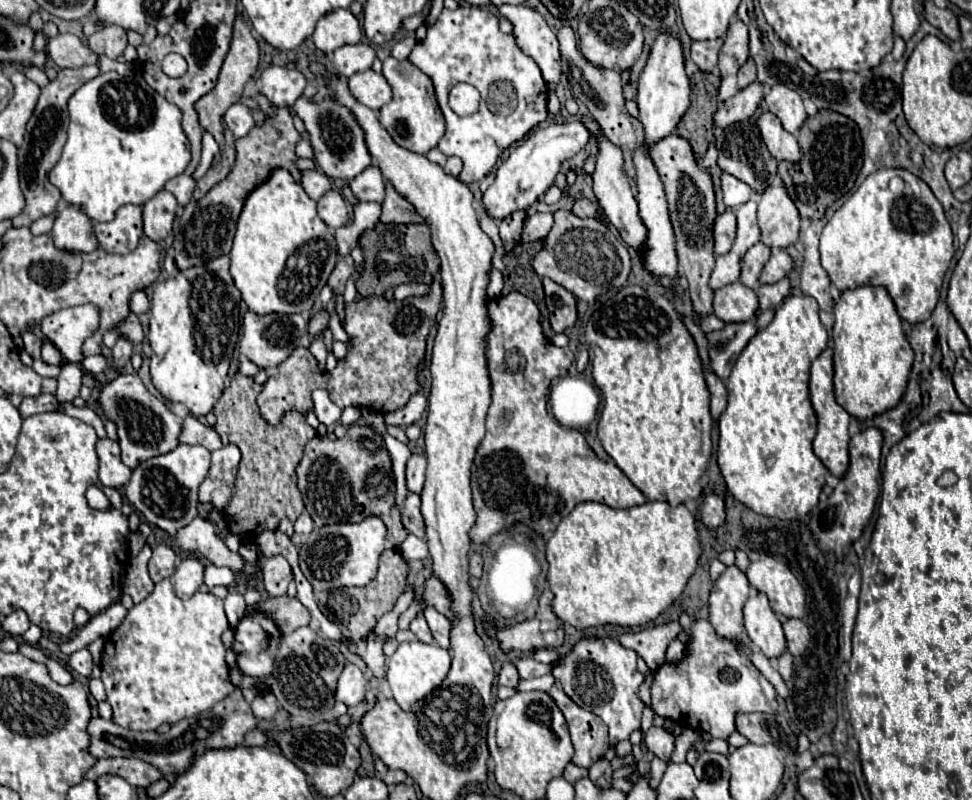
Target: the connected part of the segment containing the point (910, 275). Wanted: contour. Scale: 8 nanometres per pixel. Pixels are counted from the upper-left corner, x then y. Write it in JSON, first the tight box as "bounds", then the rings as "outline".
{"bounds":[821,168,953,324],"outline":[[[883,168],[867,176],[851,198],[835,210],[821,234],[821,264],[829,272],[829,278],[837,290],[855,288],[861,284],[881,284],[889,290],[899,316],[909,324],[923,322],[933,312],[953,254],[953,234],[943,214],[943,206],[919,176],[903,168]]]}

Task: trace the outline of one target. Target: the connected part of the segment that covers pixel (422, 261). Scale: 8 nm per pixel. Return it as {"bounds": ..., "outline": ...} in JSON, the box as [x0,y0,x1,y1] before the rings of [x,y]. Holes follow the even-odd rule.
{"bounds":[357,224,439,296],"outline":[[[377,224],[359,238],[365,256],[365,274],[357,280],[361,296],[381,296],[405,282],[431,282],[439,272],[439,258],[431,244],[429,226],[425,224]],[[367,242],[369,242],[369,282],[367,282]]]}

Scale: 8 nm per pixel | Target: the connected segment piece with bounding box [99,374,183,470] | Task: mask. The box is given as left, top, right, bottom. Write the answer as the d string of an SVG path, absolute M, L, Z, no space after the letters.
M121 374L113 382L105 384L101 388L99 402L103 406L103 414L117 424L121 456L125 466L129 466L131 470L135 470L141 462L153 456L161 456L177 448L179 444L177 438L181 432L183 420L175 416L161 400L149 394L137 374Z

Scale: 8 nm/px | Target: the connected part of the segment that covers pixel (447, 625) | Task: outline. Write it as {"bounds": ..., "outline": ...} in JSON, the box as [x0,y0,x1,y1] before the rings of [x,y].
{"bounds":[425,606,451,648],"outline":[[[425,606],[425,620],[431,628],[433,640],[441,646],[441,648],[449,648],[449,634],[451,634],[451,620],[443,614],[439,614],[437,610],[433,610],[433,606]]]}

